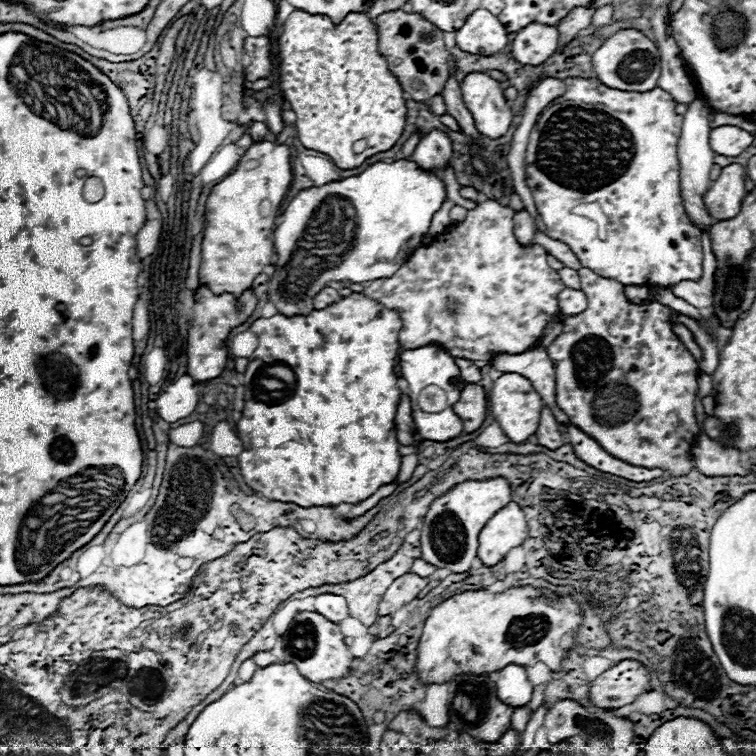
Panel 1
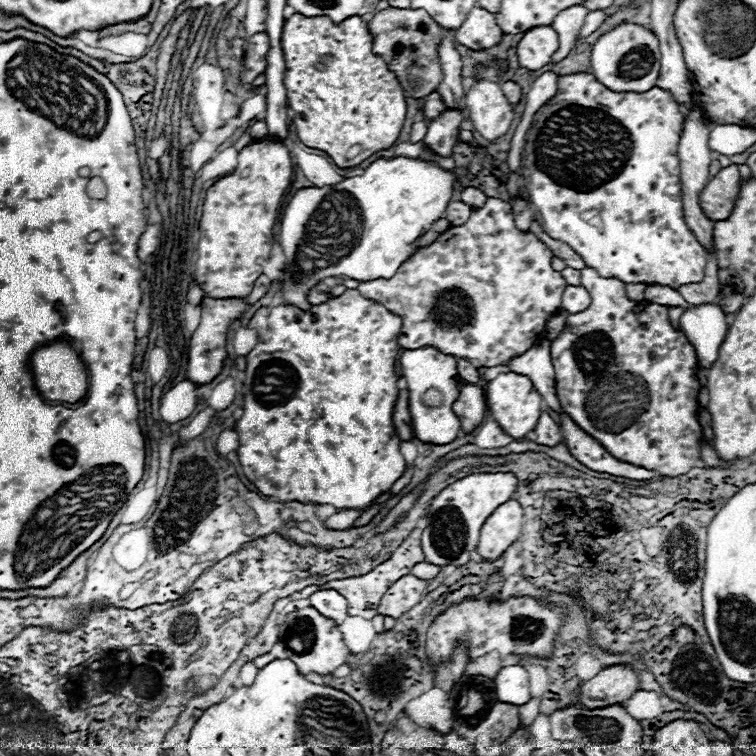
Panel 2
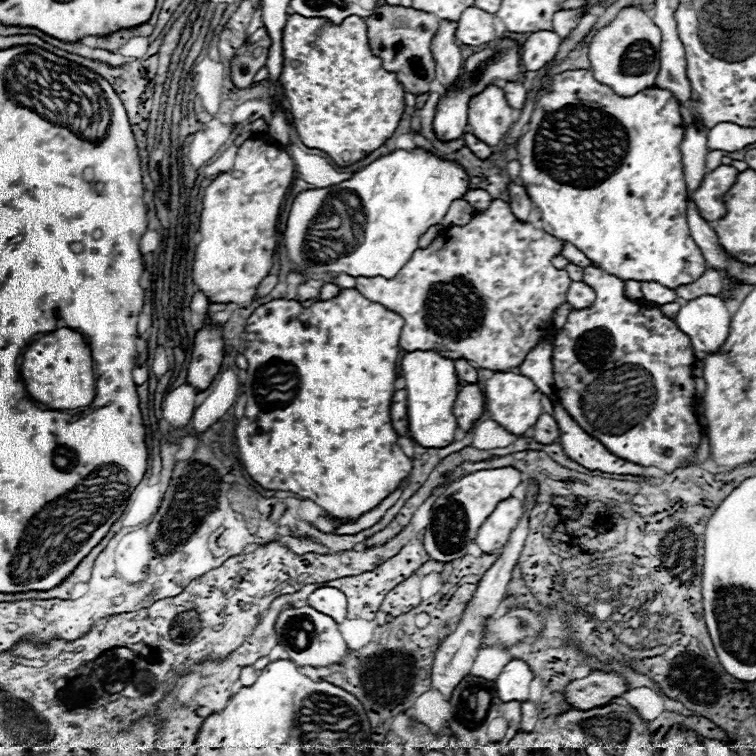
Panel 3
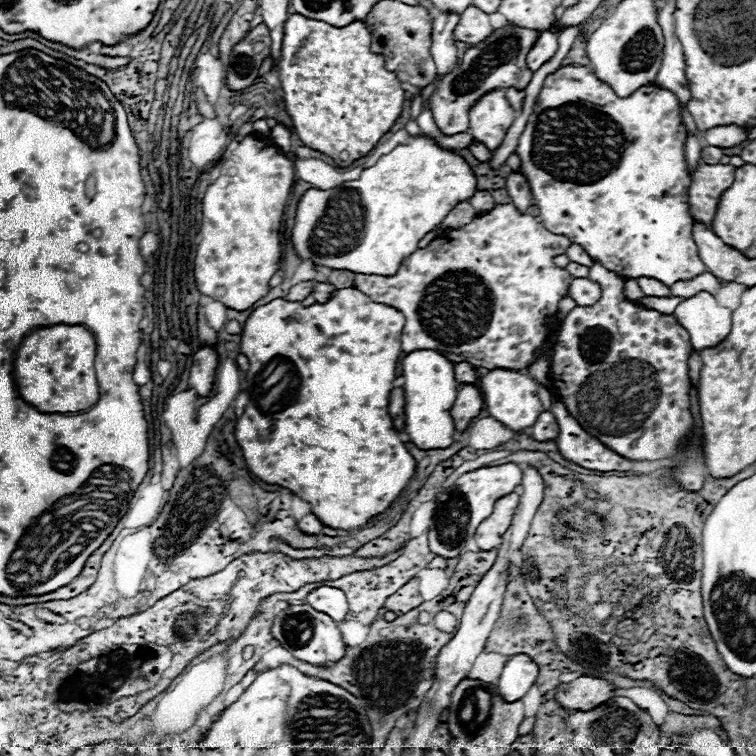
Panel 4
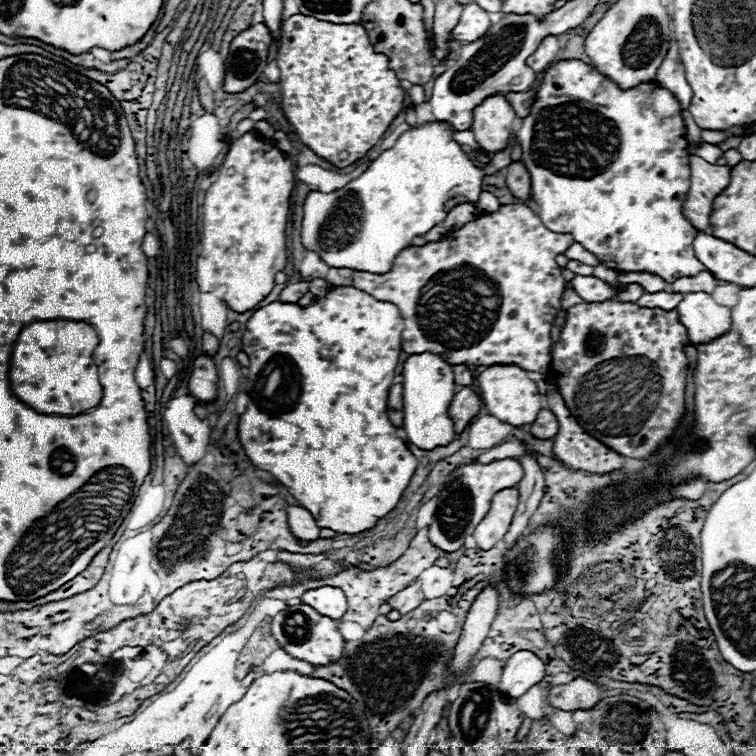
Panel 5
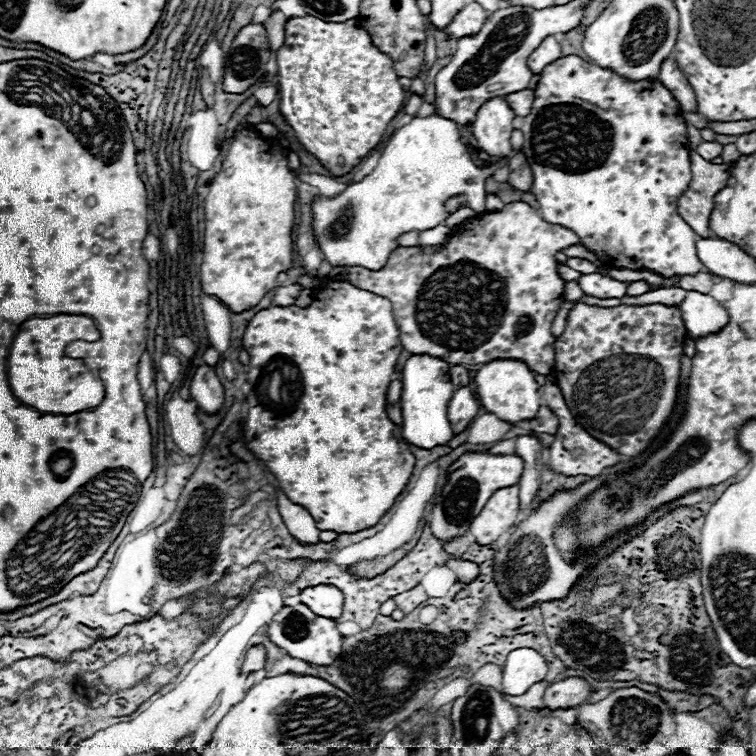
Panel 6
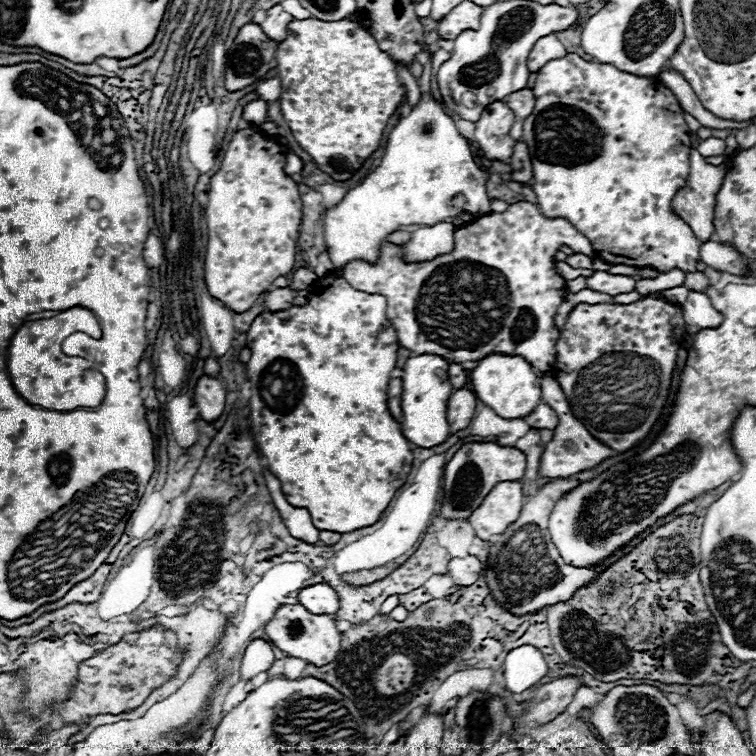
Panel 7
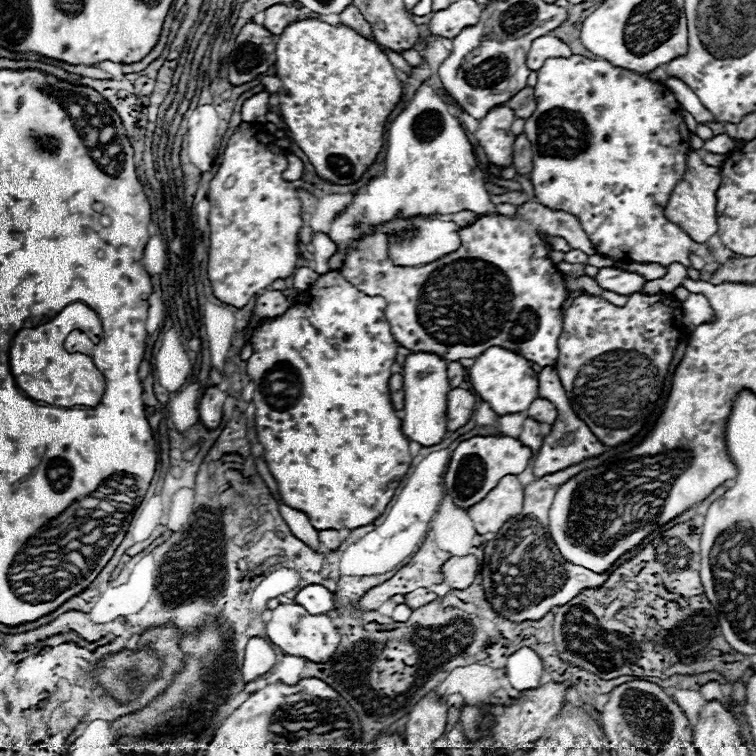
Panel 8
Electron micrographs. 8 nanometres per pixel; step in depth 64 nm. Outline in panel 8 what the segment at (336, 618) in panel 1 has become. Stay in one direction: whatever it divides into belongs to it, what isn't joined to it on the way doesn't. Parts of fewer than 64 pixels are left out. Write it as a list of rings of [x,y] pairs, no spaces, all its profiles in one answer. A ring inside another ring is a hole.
[[[310,584],[302,588],[294,600],[296,604],[308,608],[308,612],[330,612],[334,608],[334,594],[320,584]]]

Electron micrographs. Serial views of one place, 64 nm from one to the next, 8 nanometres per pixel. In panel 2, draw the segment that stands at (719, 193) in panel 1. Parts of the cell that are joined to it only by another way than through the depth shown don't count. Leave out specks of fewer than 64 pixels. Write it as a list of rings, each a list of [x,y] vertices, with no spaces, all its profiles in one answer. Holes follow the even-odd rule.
[[[726,166],[722,168],[706,188],[700,192],[700,204],[704,214],[710,220],[726,220],[732,214],[732,208],[736,206],[736,196],[740,194],[740,172],[738,166]]]

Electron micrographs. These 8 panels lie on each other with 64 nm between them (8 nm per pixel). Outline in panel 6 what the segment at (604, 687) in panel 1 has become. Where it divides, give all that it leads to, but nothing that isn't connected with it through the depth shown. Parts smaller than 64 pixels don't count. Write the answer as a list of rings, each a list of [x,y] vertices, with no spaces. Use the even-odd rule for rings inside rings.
[[[566,678],[546,688],[542,696],[544,706],[546,706],[544,710],[556,712],[556,710],[566,710],[566,708],[576,708],[586,698],[590,698],[594,692],[596,690],[582,678]]]

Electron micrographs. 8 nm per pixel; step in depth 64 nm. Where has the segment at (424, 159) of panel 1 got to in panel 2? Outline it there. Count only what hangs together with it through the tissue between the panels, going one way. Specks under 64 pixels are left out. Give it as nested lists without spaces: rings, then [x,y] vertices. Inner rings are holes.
[[[444,110],[430,126],[428,134],[424,136],[424,144],[438,156],[450,156],[452,148],[456,146],[458,140],[458,128],[460,122],[464,120],[462,112],[456,110]]]

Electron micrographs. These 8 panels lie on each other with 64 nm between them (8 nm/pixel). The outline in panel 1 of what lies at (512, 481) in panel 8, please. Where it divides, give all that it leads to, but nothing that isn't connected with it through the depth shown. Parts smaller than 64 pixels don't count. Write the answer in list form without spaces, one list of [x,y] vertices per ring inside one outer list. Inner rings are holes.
[[[516,502],[498,510],[480,530],[478,558],[484,566],[496,566],[512,548],[528,538],[528,524]]]

